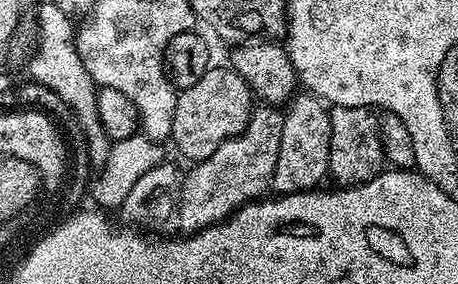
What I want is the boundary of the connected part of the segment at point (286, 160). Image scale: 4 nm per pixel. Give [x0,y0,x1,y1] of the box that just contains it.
[272,92,332,194]

